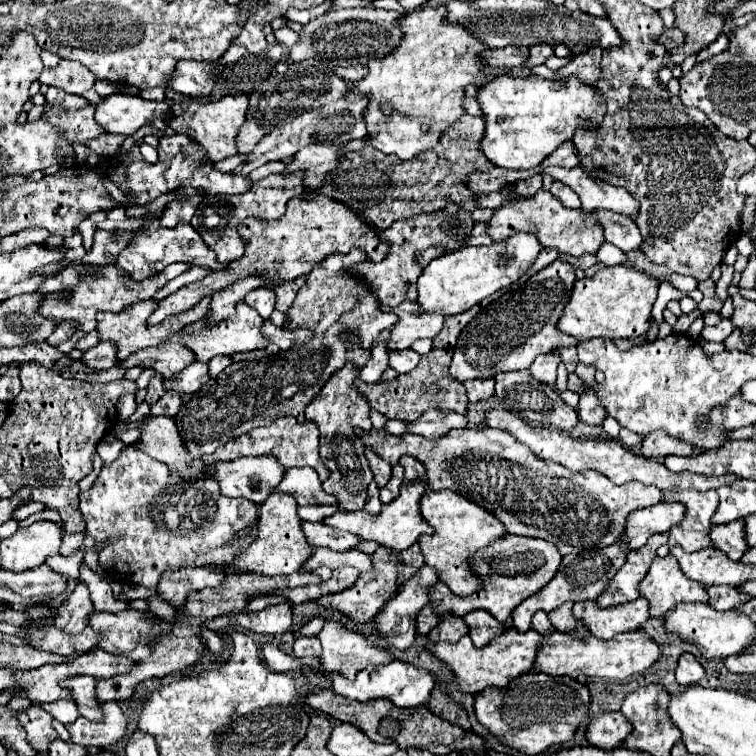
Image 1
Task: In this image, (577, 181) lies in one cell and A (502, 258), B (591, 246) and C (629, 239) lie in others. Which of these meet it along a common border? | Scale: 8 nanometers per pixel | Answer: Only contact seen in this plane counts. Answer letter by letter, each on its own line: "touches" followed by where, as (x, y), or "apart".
A: apart
B: touches (586, 211)
C: touches (617, 212)

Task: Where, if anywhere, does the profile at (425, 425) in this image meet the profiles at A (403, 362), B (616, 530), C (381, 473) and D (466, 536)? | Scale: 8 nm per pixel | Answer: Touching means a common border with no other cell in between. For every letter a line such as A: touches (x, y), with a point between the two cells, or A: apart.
A: apart
B: touches (437, 437)
C: apart
D: apart

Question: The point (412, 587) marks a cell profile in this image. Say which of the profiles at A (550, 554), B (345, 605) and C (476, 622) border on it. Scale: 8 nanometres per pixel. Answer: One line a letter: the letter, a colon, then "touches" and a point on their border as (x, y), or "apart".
A: touches (431, 589)
B: touches (389, 601)
C: apart

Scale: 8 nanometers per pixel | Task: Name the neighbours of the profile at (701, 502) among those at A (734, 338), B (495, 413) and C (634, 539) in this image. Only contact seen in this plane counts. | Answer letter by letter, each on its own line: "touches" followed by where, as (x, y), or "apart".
A: apart
B: touches (690, 489)
C: touches (685, 511)

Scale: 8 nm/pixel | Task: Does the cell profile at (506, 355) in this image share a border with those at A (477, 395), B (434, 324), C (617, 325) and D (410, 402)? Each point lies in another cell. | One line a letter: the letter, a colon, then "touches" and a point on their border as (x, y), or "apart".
A: touches (478, 378)
B: apart
C: touches (562, 314)
D: touches (453, 352)

